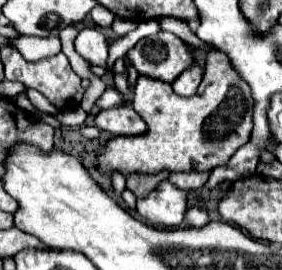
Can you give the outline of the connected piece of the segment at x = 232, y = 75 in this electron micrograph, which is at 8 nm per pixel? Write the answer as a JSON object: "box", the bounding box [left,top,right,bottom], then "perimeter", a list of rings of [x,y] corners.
{"box":[98,48,252,174],"perimeter":[[[212,48],[206,54],[204,78],[196,96],[178,96],[170,84],[140,76],[134,100],[134,110],[148,122],[144,138],[112,138],[98,152],[100,170],[156,174],[160,170],[212,170],[228,162],[228,158],[250,140],[252,134],[252,92],[240,78],[238,70],[228,62],[228,56]]]}

